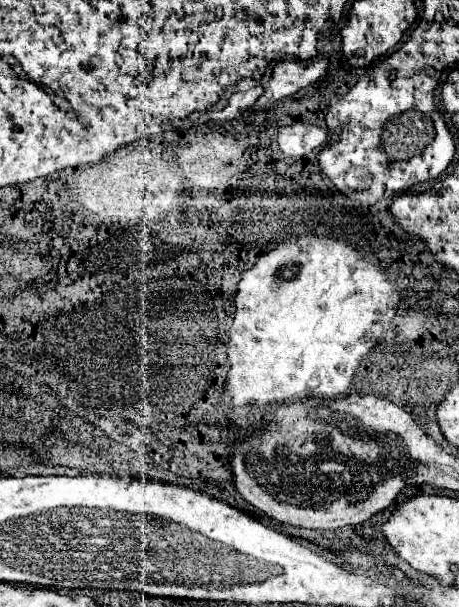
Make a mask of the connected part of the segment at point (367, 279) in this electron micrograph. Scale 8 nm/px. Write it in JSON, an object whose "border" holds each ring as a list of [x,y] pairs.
{"border":[[[291,237],[243,273],[235,295],[235,319],[229,329],[229,371],[225,389],[231,407],[277,407],[305,397],[335,399],[349,389],[363,357],[375,347],[401,301],[397,283],[379,265],[371,265],[351,243],[331,237]]]}

